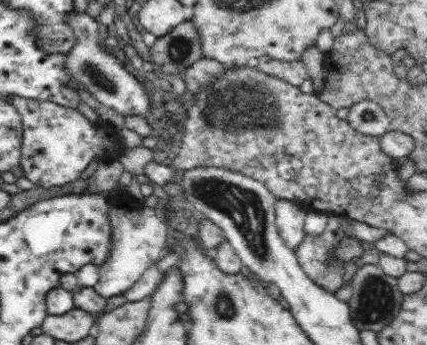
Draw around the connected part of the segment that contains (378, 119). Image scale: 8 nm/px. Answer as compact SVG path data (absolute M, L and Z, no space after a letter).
M363 100L350 107L346 122L357 133L381 137L390 131L391 121L379 104Z

